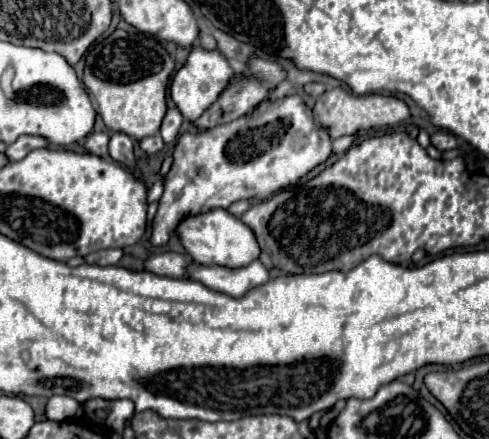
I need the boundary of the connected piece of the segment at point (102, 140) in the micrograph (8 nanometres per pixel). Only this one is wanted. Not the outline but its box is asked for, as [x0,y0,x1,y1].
[84,132,110,158]

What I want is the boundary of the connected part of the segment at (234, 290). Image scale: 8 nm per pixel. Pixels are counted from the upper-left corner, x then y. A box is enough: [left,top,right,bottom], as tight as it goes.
[186,260,270,298]

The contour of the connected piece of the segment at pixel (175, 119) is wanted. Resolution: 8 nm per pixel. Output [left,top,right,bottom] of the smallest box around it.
[160,108,182,142]

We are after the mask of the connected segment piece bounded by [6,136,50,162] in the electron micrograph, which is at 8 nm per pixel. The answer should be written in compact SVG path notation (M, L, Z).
M20 136L14 144L10 144L8 148L6 148L6 156L8 156L8 160L22 160L28 152L32 152L32 150L36 150L36 148L46 148L50 142L46 140L46 138L42 138L42 136Z

